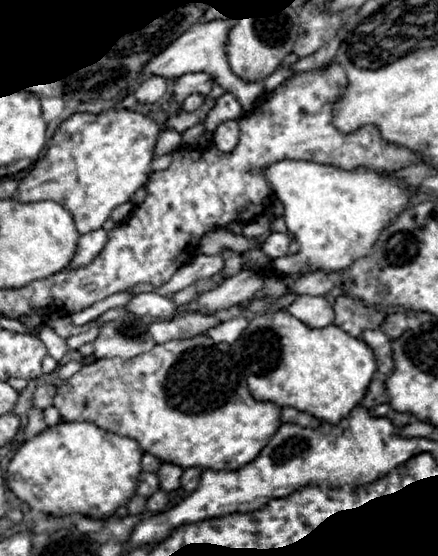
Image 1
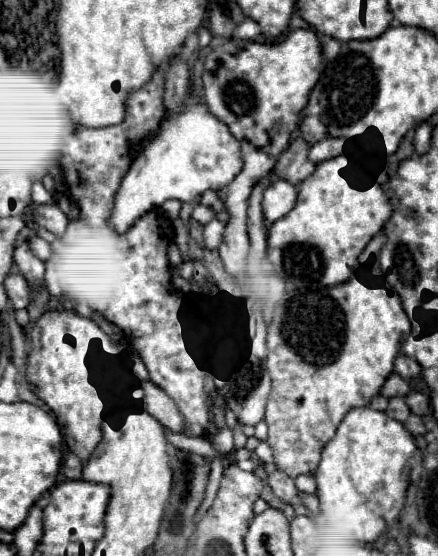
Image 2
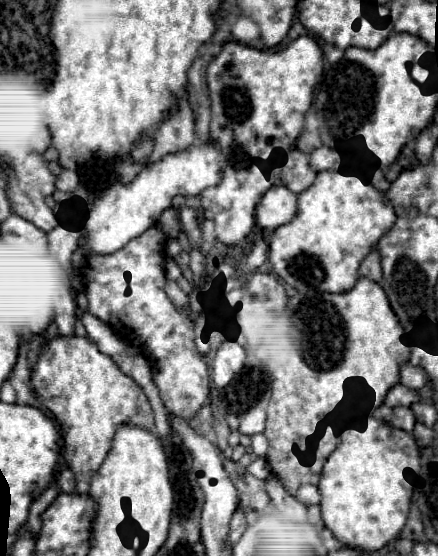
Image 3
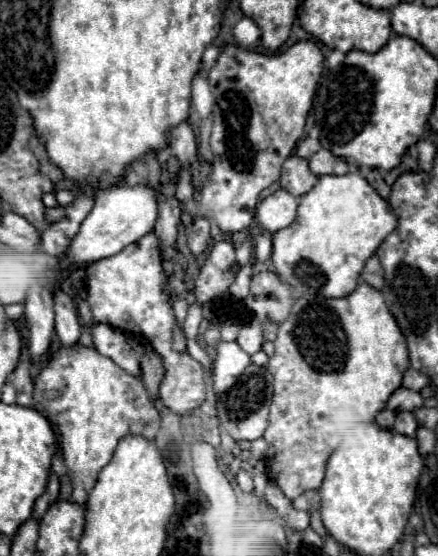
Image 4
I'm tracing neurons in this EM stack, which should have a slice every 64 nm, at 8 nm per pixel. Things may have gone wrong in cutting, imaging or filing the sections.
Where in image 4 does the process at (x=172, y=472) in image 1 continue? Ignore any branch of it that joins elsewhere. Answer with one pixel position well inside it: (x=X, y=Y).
(x=404, y=400)

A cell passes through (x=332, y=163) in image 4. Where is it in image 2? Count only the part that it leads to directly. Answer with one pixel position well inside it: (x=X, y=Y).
(x=326, y=149)

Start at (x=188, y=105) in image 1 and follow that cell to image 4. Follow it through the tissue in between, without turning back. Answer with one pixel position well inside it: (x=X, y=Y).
(x=15, y=232)

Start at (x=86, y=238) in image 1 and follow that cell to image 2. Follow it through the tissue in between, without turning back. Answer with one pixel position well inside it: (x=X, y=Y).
(x=159, y=404)

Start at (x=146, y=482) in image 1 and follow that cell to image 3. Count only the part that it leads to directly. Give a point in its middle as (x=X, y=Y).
(x=403, y=417)

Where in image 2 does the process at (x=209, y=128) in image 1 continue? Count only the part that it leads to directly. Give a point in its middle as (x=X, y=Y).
(x=50, y=218)

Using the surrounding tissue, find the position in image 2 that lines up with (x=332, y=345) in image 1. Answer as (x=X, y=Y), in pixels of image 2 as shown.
(x=315, y=188)

